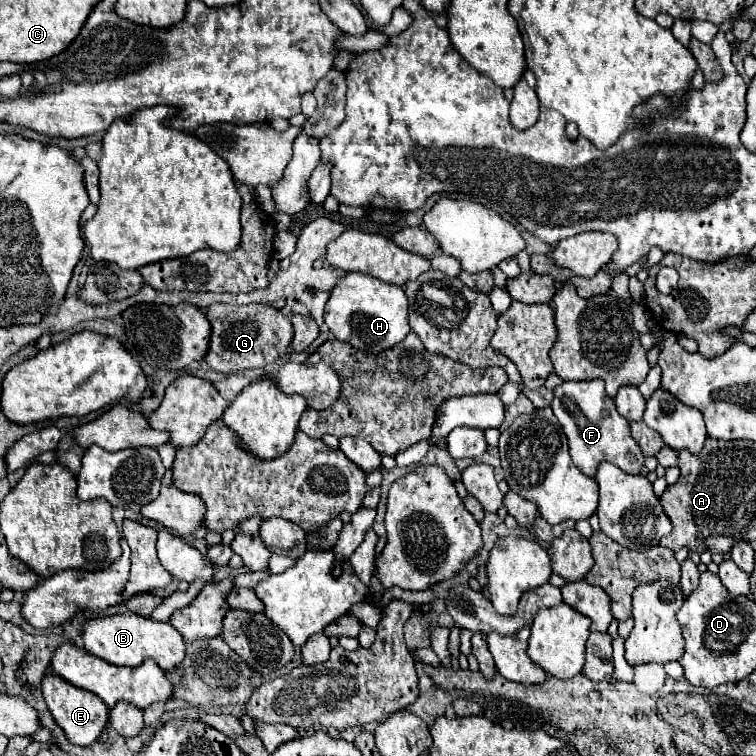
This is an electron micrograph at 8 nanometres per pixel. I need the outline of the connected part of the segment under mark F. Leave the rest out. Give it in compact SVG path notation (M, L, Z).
M582 380L582 382L562 382L554 390L552 410L562 424L564 434L570 442L570 456L574 464L590 478L594 478L596 468L602 460L608 460L622 468L624 472L638 474L644 466L642 450L636 446L634 438L630 436L628 422L618 414L614 400L606 396L602 380Z

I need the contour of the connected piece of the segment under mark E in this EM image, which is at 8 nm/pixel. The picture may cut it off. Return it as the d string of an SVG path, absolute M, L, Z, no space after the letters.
M56 674L44 676L42 694L48 704L48 710L56 718L58 726L66 732L70 742L80 746L90 746L94 740L98 740L98 736L102 734L108 722L108 708L102 706L102 700L96 694L90 694L88 690L78 690L76 686L70 686L66 680L58 678Z

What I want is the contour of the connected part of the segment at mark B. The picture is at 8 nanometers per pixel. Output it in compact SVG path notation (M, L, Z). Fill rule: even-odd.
M138 612L90 618L82 626L82 640L90 654L118 666L138 666L144 658L152 658L162 670L172 670L184 658L182 634L170 622L156 622Z

